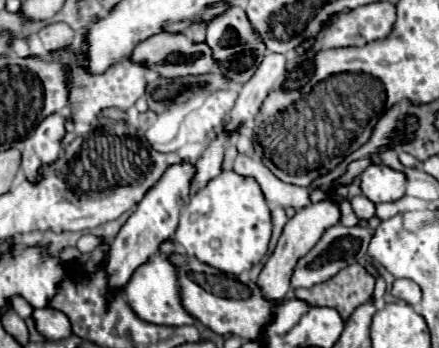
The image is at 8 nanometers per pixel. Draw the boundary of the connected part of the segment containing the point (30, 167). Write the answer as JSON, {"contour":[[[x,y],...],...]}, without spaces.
{"contour":[[[53,113],[45,117],[39,127],[27,137],[21,169],[29,181],[37,181],[37,169],[45,163],[53,163],[59,157],[61,137],[65,135],[65,117],[61,113]]]}

